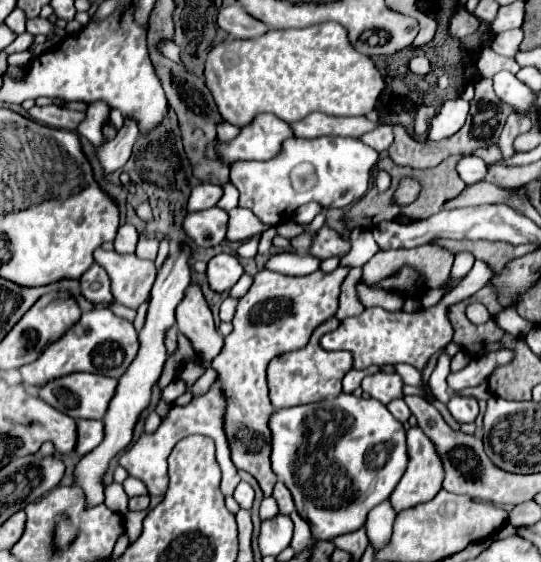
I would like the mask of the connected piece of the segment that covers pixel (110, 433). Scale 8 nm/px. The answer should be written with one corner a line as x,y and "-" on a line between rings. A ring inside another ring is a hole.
177,250
173,252
167,262
161,266
161,270
157,272
157,280
155,286
151,290
151,302
149,302
149,312
147,312
147,320
143,330
139,332
139,352
135,356
135,360
131,362
131,366
127,368
127,372
119,378
117,390
109,402
109,408
103,416
103,424
105,424
105,438
103,442
89,454
85,454
81,458
81,462
75,468
75,478
77,478
77,486
83,488
87,502
93,504
101,504
103,502
103,474
107,470
109,460
119,454
121,450
125,450
133,438
133,426
139,418
139,414
149,406
151,400
151,388
157,384
163,364
167,360
167,350
163,344
163,334
165,330
176,323
176,308
183,298
185,288
191,282
191,266
189,266
189,250

